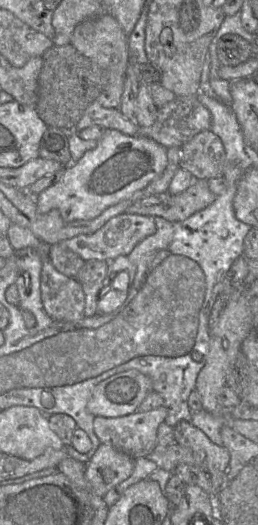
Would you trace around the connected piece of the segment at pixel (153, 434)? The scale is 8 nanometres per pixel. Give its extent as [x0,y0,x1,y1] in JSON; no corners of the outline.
[93,406,166,459]

